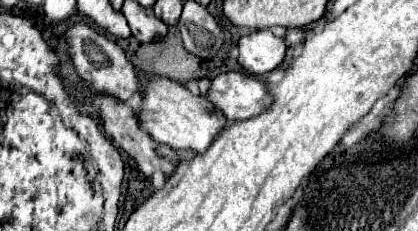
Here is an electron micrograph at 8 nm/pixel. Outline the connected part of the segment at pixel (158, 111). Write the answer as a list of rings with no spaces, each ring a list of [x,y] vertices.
[[[152,79],[142,95],[142,107],[144,109],[140,111],[140,125],[158,143],[166,143],[176,151],[204,153],[228,125],[226,117],[216,111],[206,97],[192,95],[184,85],[172,79]]]

